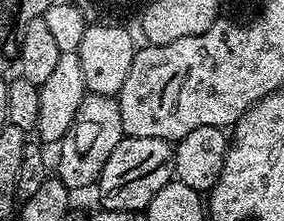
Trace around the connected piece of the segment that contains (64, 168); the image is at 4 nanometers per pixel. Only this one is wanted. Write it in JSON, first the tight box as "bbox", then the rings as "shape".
{"bbox":[56,94,123,189],"shape":[[[87,94],[76,109],[76,121],[72,121],[72,129],[57,144],[58,171],[56,178],[63,185],[71,189],[77,187],[93,188],[98,178],[104,173],[104,165],[108,165],[108,157],[112,157],[112,149],[120,145],[123,139],[122,118],[120,117],[120,105],[113,95]]]}

